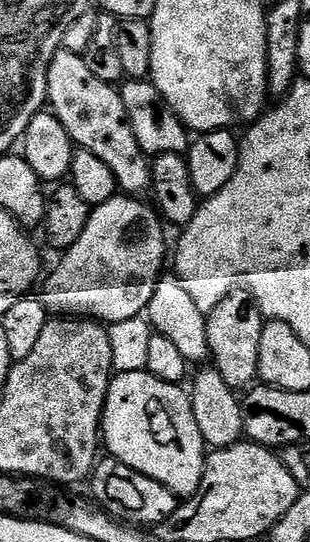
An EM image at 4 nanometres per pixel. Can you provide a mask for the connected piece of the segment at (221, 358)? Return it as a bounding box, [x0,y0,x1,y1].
[206,289,264,392]

